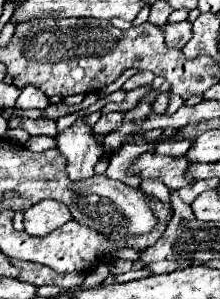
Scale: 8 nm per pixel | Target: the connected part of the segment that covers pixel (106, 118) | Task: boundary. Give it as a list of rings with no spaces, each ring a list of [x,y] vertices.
[[[111,112],[111,114],[103,114],[99,118],[99,122],[93,126],[93,132],[97,134],[109,134],[113,130],[117,130],[121,126],[121,120],[123,120],[123,112]]]

